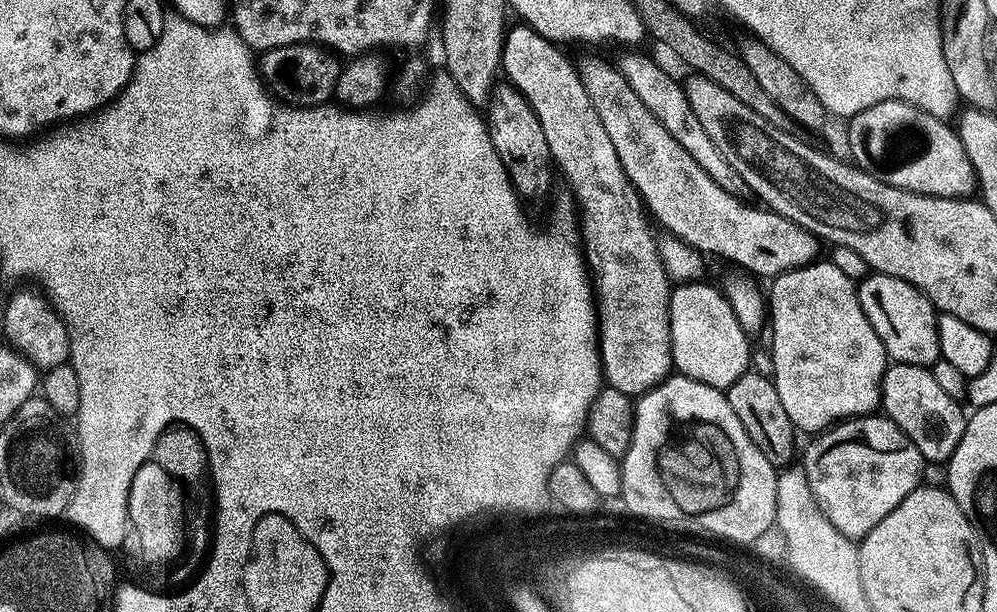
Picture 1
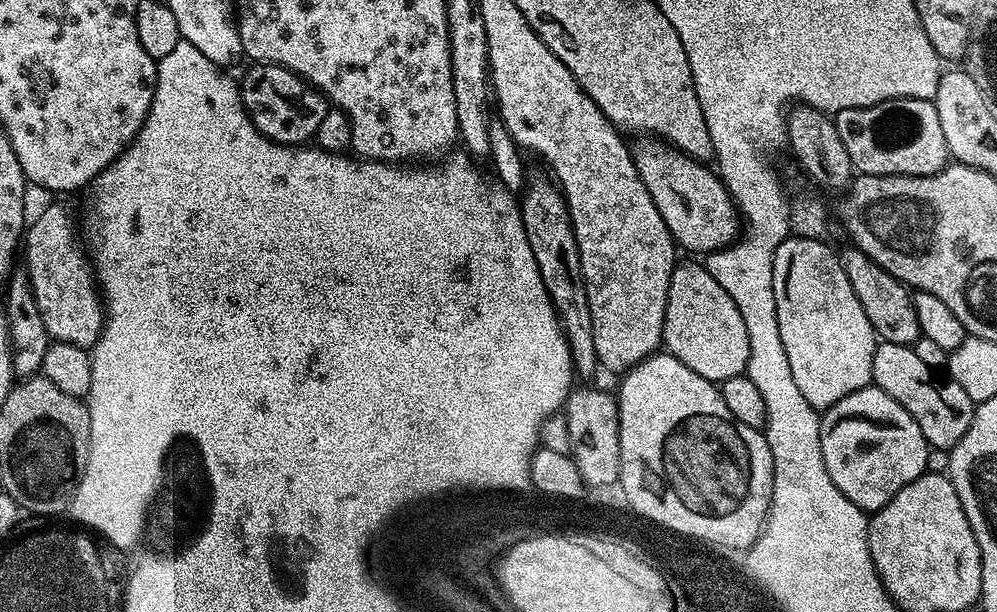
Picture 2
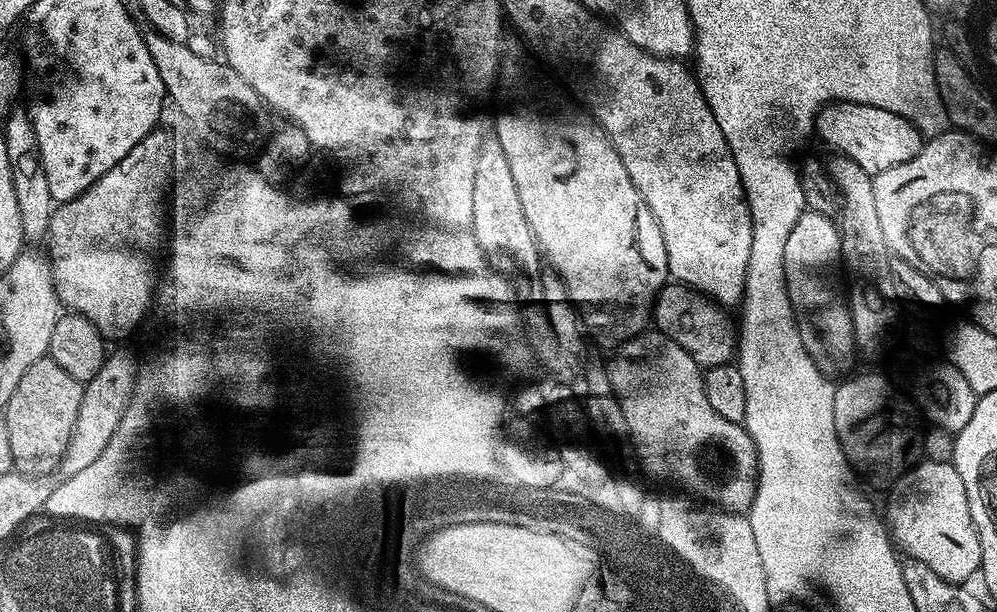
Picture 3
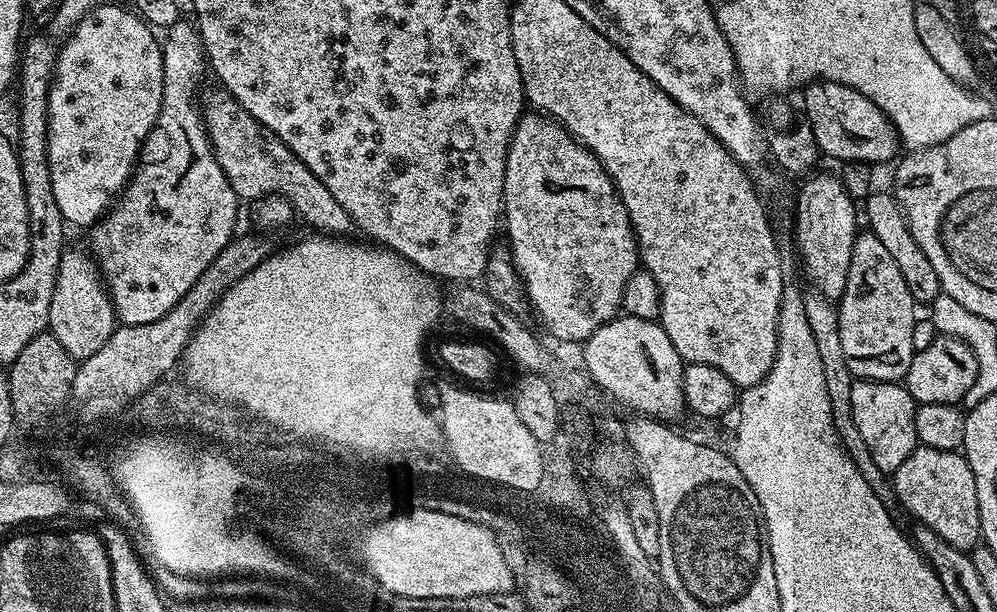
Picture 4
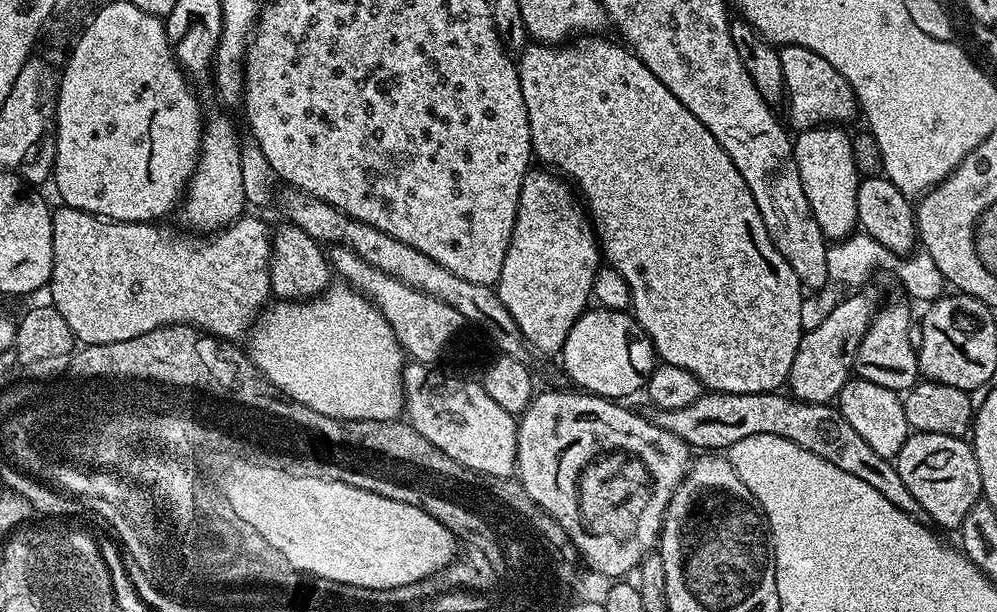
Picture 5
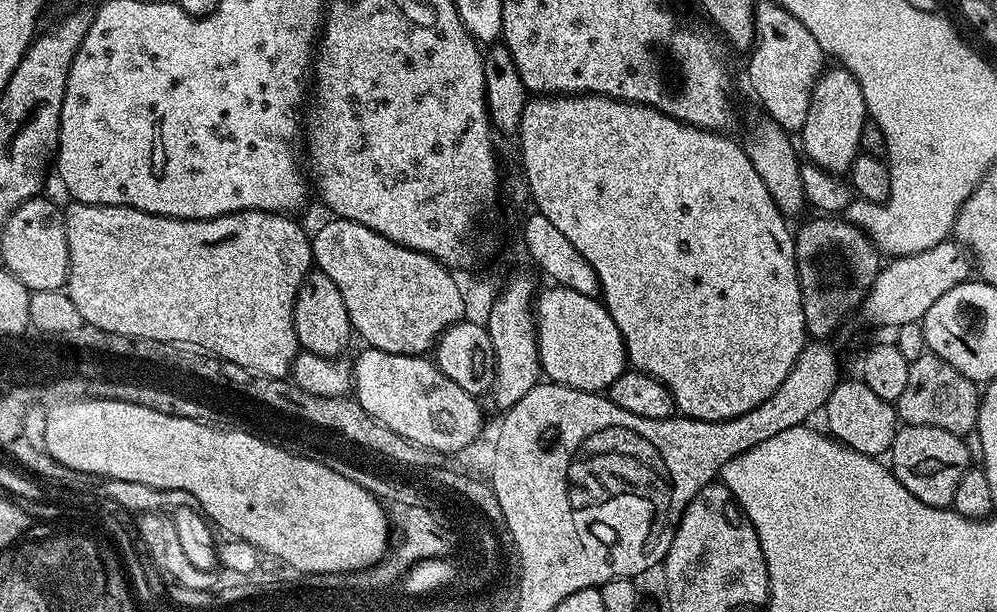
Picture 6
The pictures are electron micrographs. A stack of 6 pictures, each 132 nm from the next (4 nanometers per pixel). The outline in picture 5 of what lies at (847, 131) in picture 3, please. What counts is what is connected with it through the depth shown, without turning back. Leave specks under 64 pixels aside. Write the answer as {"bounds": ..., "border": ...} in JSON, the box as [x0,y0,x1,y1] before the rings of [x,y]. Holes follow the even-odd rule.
{"bounds":[779,44,858,130],"border":[[[786,44],[779,49],[782,62],[782,78],[786,93],[787,123],[793,129],[803,130],[813,126],[844,126],[847,120],[857,119],[858,105],[856,95],[846,78],[806,46]]]}

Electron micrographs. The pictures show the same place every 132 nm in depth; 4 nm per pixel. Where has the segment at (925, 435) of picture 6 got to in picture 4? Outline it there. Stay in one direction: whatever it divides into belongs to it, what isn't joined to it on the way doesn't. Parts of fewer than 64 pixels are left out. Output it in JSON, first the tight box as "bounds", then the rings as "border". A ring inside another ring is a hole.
{"bounds":[890,446,981,552],"border":[[[917,446],[898,466],[890,483],[899,505],[905,508],[914,520],[926,525],[938,538],[950,542],[958,550],[968,552],[981,543],[978,490],[974,486],[974,474],[968,459],[959,451],[934,450]]]}

